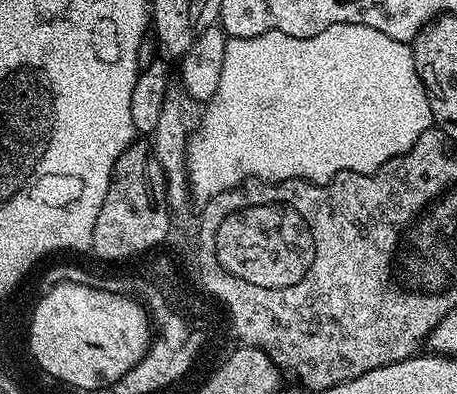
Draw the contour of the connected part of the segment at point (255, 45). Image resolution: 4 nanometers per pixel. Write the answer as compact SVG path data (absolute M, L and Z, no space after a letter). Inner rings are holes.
M335 24L322 34L314 34L310 38L294 38L281 32L258 34L254 38L229 39L226 46L226 58L222 58L222 78L218 78L218 88L214 90L212 99L204 105L204 113L199 117L195 131L188 138L188 153L184 161L188 167L188 190L193 201L207 202L218 194L239 184L255 178L260 182L275 182L278 180L311 180L327 182L340 172L376 172L390 158L401 156L408 152L422 138L428 128L433 127L434 121L428 95L424 83L420 80L418 70L414 66L412 49L403 40L395 40L382 30L374 30L361 24Z

